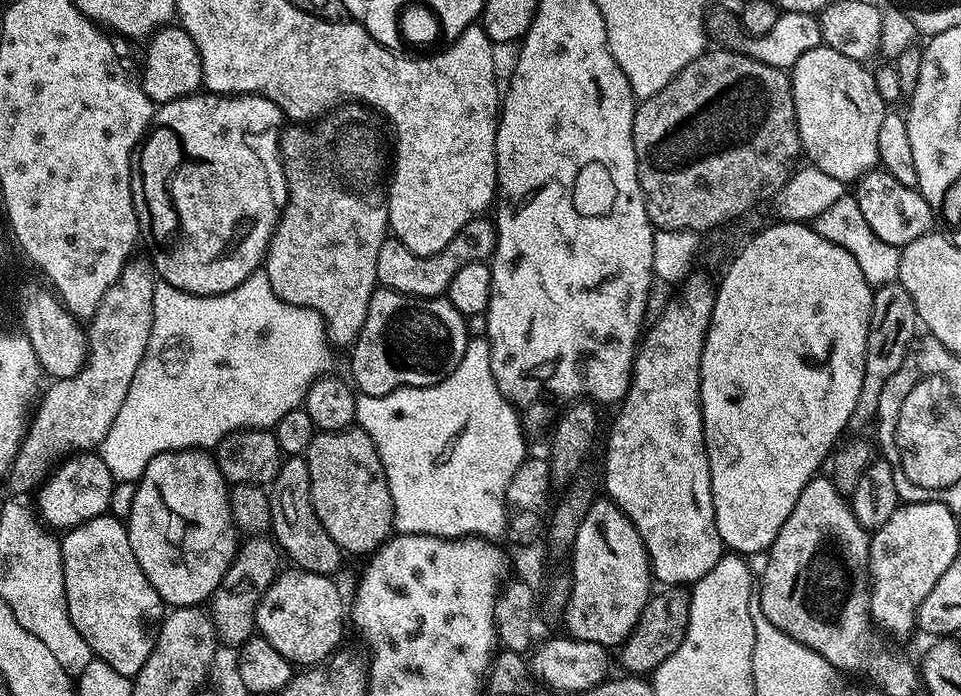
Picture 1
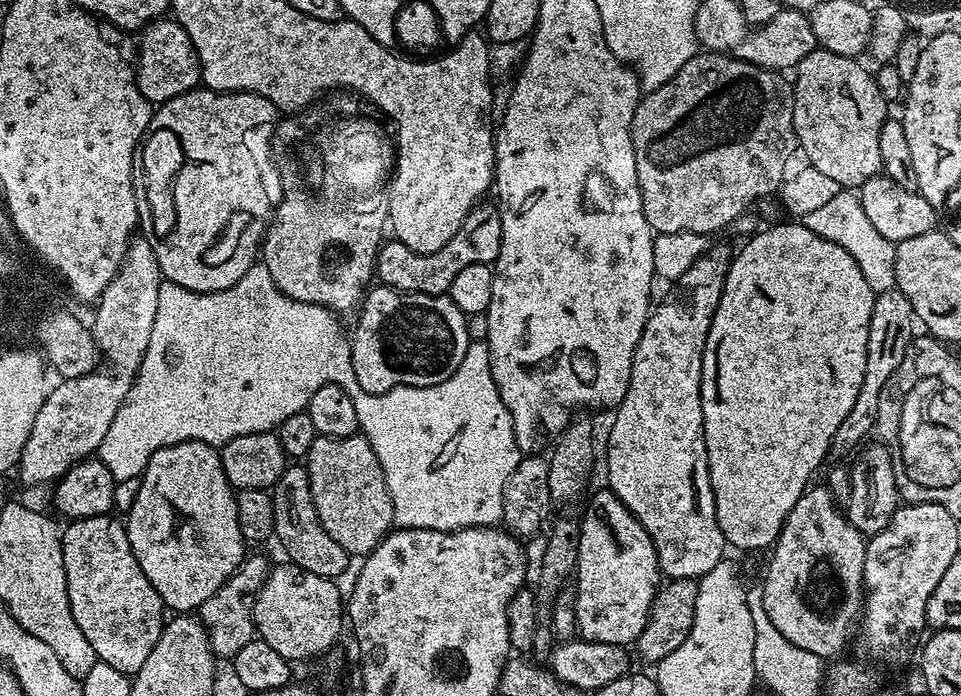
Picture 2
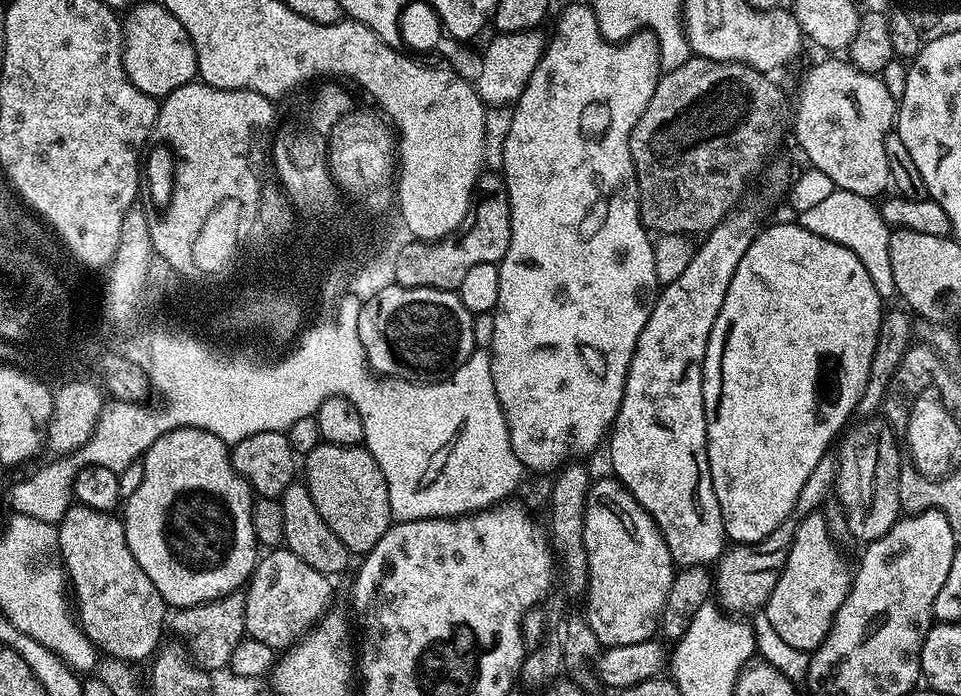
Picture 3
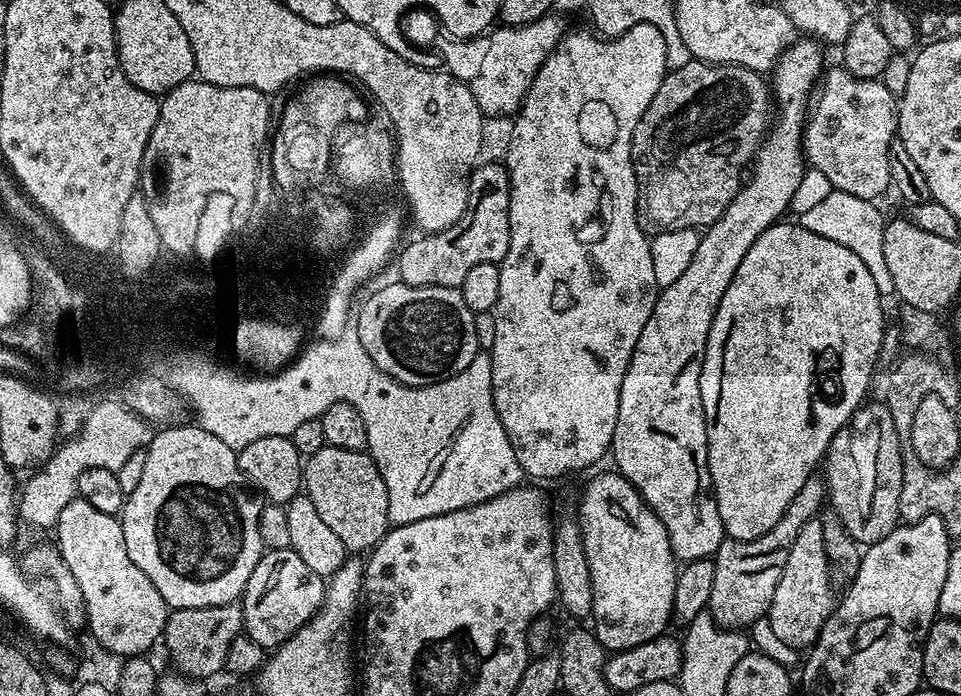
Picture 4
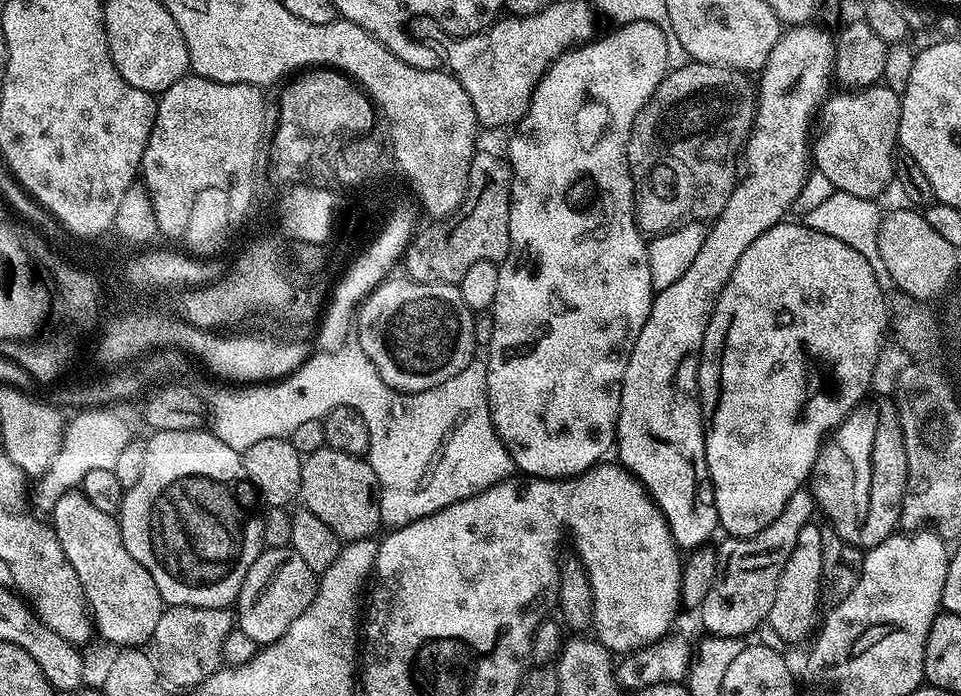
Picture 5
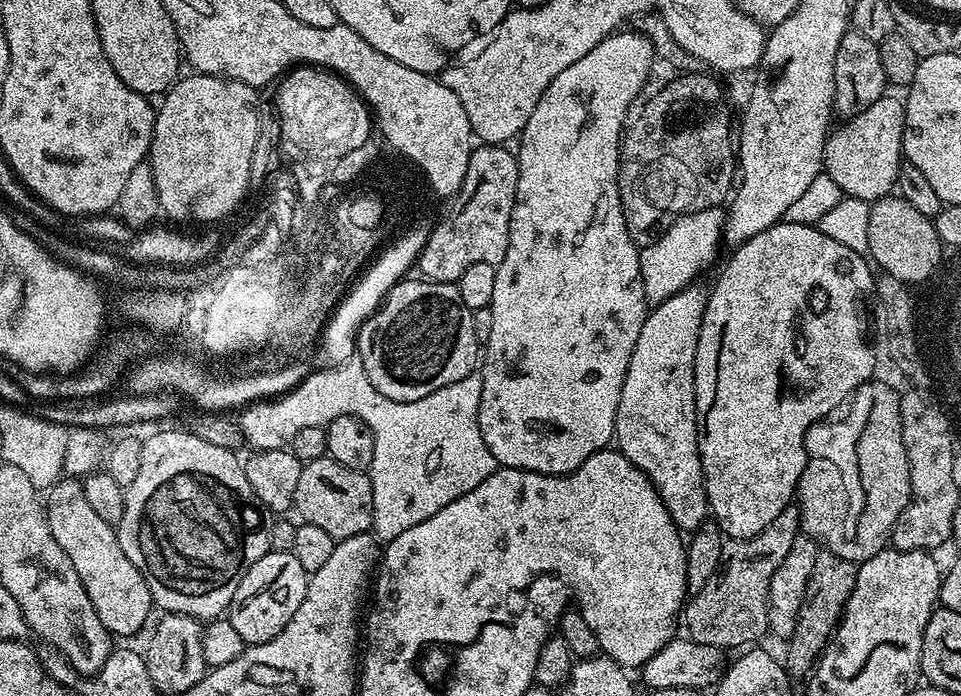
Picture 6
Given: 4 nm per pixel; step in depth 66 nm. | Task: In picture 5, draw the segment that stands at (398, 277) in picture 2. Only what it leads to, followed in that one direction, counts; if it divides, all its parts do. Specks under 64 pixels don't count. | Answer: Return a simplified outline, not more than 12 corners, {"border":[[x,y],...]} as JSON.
{"border":[[478,150],[464,201],[417,231],[407,279],[455,284],[510,246],[512,170]]}

